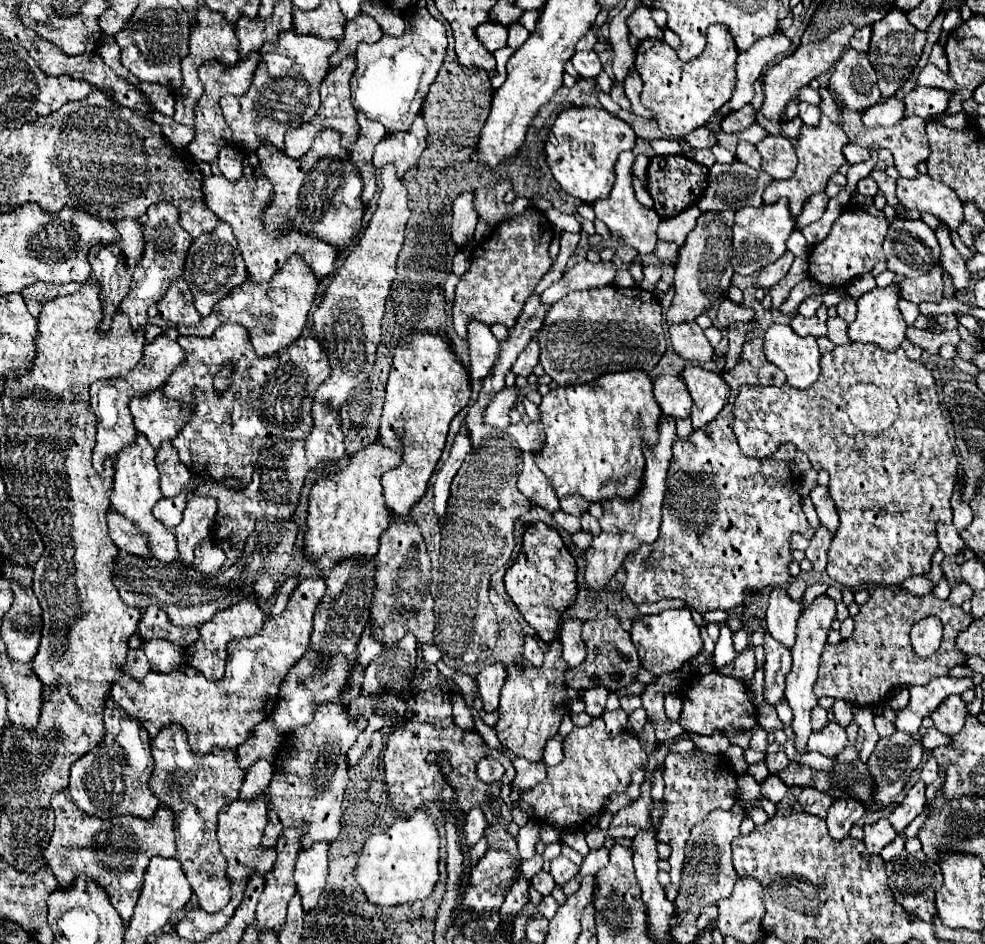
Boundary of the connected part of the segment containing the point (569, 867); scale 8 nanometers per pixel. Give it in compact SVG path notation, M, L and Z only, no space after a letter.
M557 856L557 858L551 862L551 876L555 878L555 882L557 882L559 886L567 884L567 882L575 876L575 872L577 872L577 866L575 866L569 858L565 858L565 856Z

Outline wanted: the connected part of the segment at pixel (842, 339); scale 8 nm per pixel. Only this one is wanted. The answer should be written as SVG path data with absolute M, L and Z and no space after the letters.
M839 316L835 318L829 318L827 322L827 338L833 342L833 344L849 344L851 340L847 338L847 322Z

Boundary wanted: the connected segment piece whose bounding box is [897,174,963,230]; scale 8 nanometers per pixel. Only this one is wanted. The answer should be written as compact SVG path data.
M917 174L911 180L899 178L897 198L907 210L935 214L951 230L955 230L963 222L963 206L957 194L949 186L933 180L927 174Z

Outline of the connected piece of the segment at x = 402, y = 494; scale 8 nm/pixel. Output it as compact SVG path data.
M411 330L397 342L379 428L381 444L403 448L403 462L399 468L393 468L381 478L387 508L395 514L405 516L425 494L427 482L445 448L449 424L469 404L469 396L469 370L457 358L457 352L451 348L447 338L441 334Z

